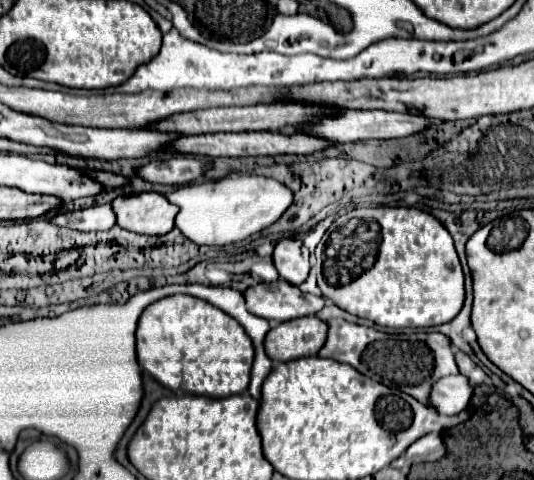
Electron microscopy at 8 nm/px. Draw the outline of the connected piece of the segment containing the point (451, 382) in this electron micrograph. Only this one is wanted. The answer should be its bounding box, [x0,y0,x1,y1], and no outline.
[431,373,473,415]

